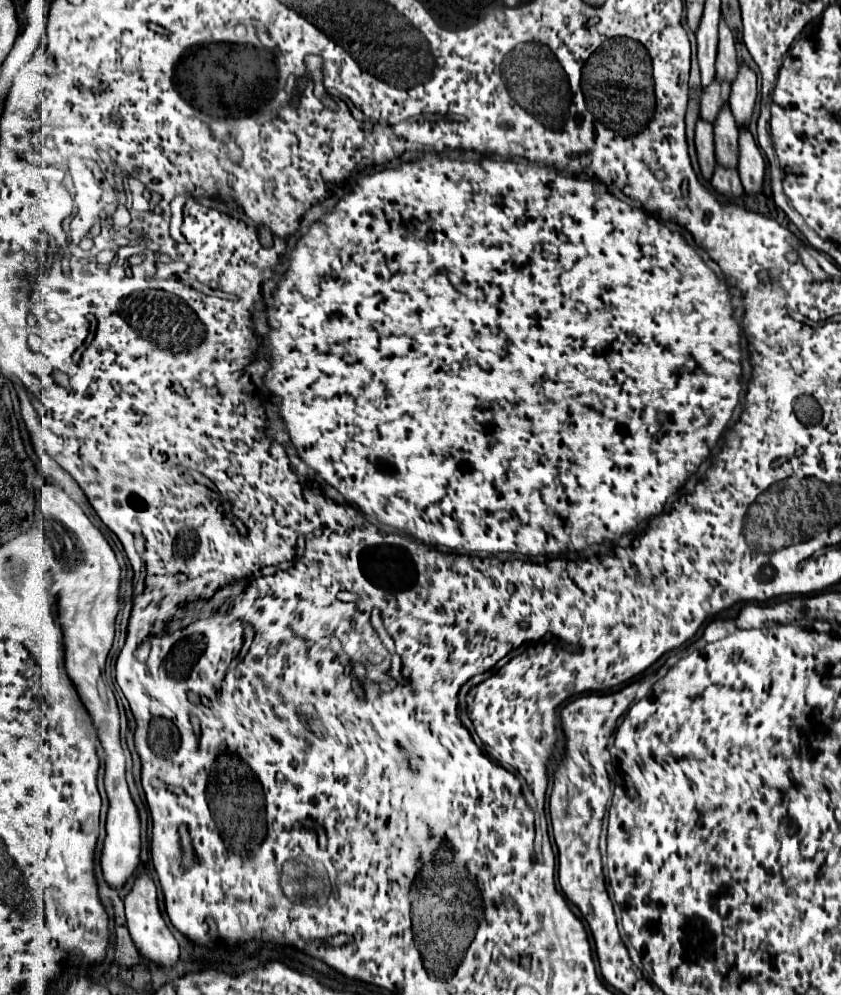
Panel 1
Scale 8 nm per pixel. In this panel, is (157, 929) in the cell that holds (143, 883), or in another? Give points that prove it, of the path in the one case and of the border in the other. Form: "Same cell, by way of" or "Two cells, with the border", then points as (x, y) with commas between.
Same cell, by way of (153, 914)

